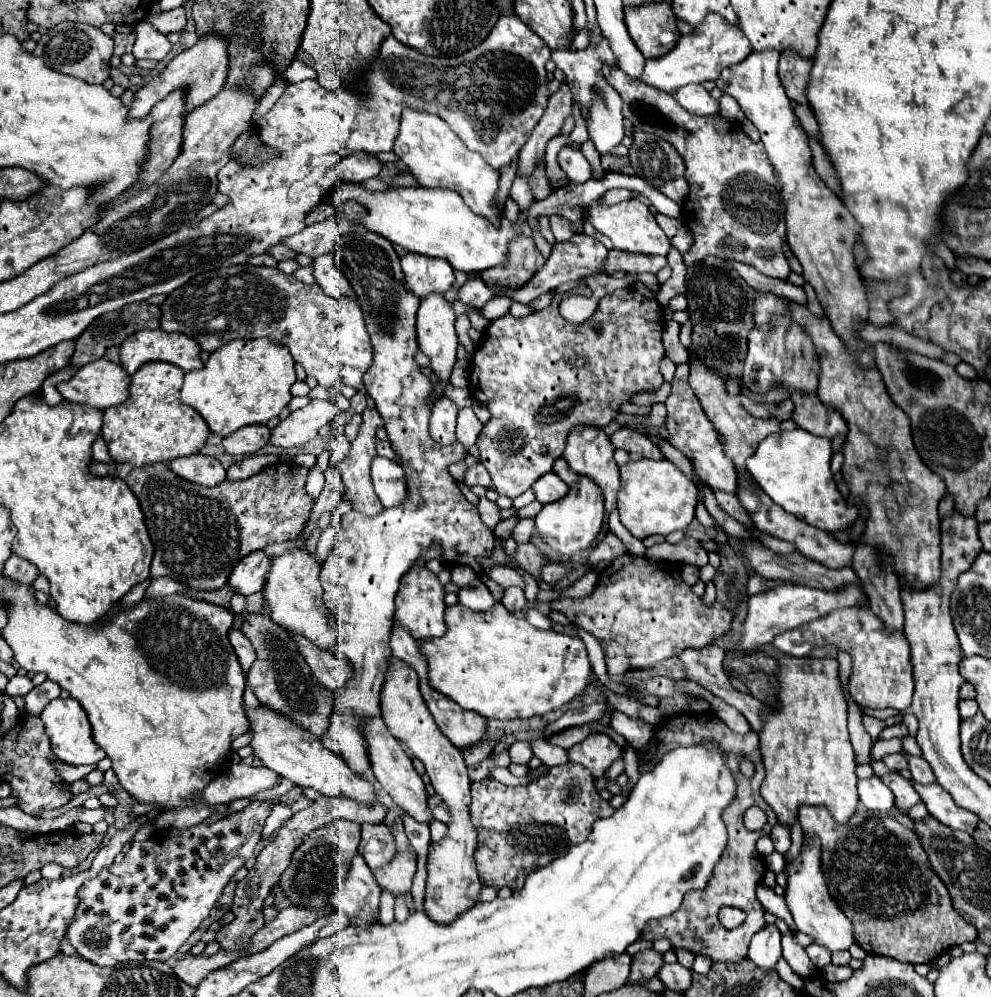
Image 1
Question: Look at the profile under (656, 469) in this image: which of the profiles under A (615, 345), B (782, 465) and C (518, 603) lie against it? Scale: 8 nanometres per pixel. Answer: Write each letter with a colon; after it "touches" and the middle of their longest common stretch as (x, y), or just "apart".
A: apart
B: apart
C: apart

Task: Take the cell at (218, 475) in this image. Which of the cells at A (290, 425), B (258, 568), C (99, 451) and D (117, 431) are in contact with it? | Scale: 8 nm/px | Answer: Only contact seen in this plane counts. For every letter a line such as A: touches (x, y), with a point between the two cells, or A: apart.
A: apart
B: apart
C: apart
D: touches (182, 456)

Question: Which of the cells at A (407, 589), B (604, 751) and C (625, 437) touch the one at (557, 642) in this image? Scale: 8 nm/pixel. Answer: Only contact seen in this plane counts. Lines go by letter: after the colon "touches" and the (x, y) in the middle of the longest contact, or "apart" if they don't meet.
A: touches (440, 635)
B: apart
C: apart

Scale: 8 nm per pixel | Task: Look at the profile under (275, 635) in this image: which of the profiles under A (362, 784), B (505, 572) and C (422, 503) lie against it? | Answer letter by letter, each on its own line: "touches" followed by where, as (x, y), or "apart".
A: touches (290, 721)
B: apart
C: touches (329, 725)

